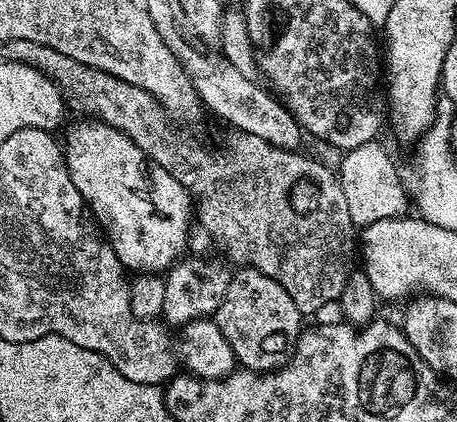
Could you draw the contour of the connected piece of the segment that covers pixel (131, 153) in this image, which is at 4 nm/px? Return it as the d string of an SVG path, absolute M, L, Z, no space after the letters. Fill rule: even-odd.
M86 118L81 122L83 124L72 125L64 139L66 169L70 171L72 186L80 190L83 205L101 228L123 268L134 274L165 273L187 251L186 236L192 223L190 193L176 182L176 178L172 178L172 174L168 174L168 170L150 163L128 134L98 120Z

